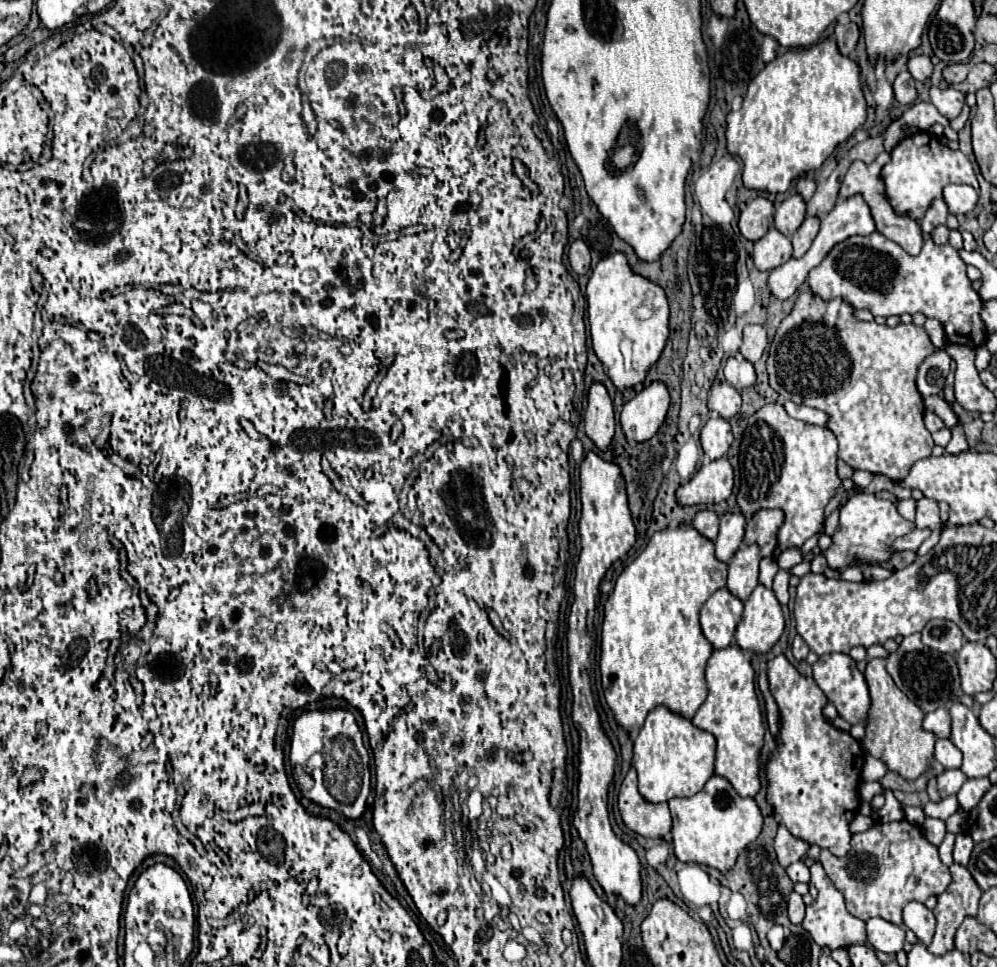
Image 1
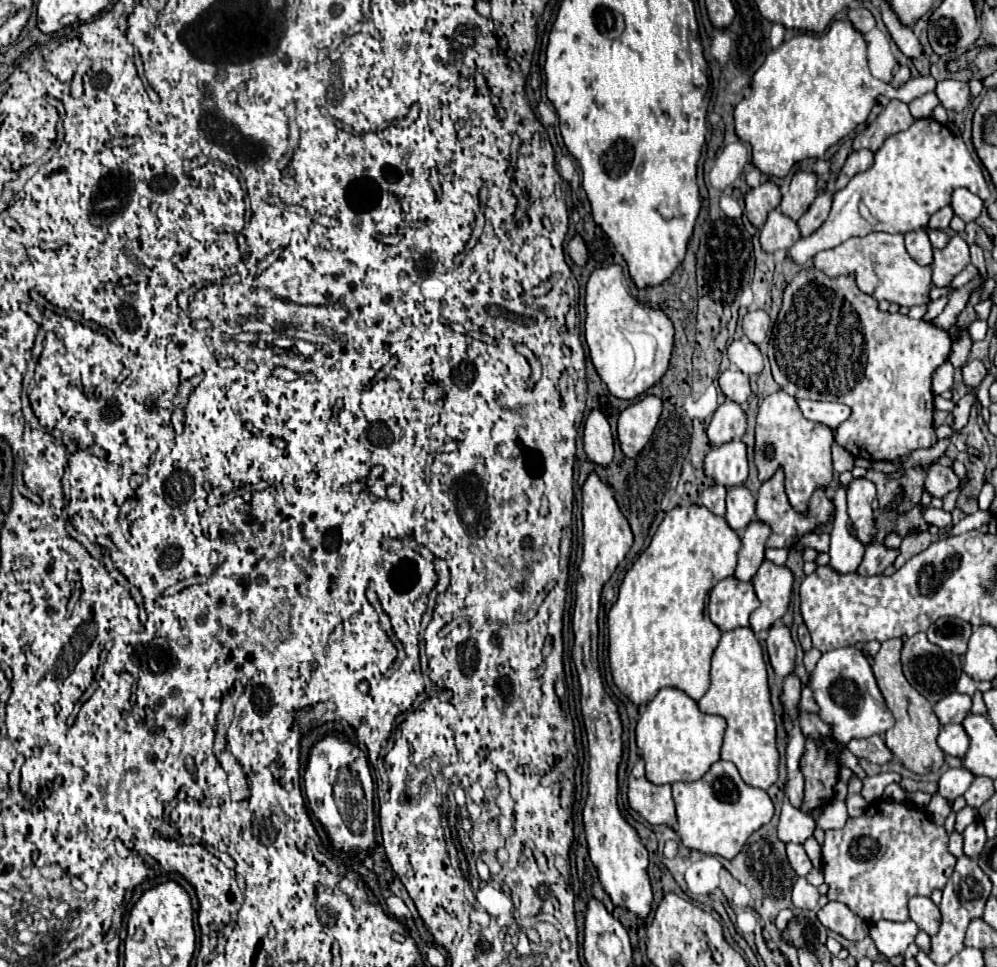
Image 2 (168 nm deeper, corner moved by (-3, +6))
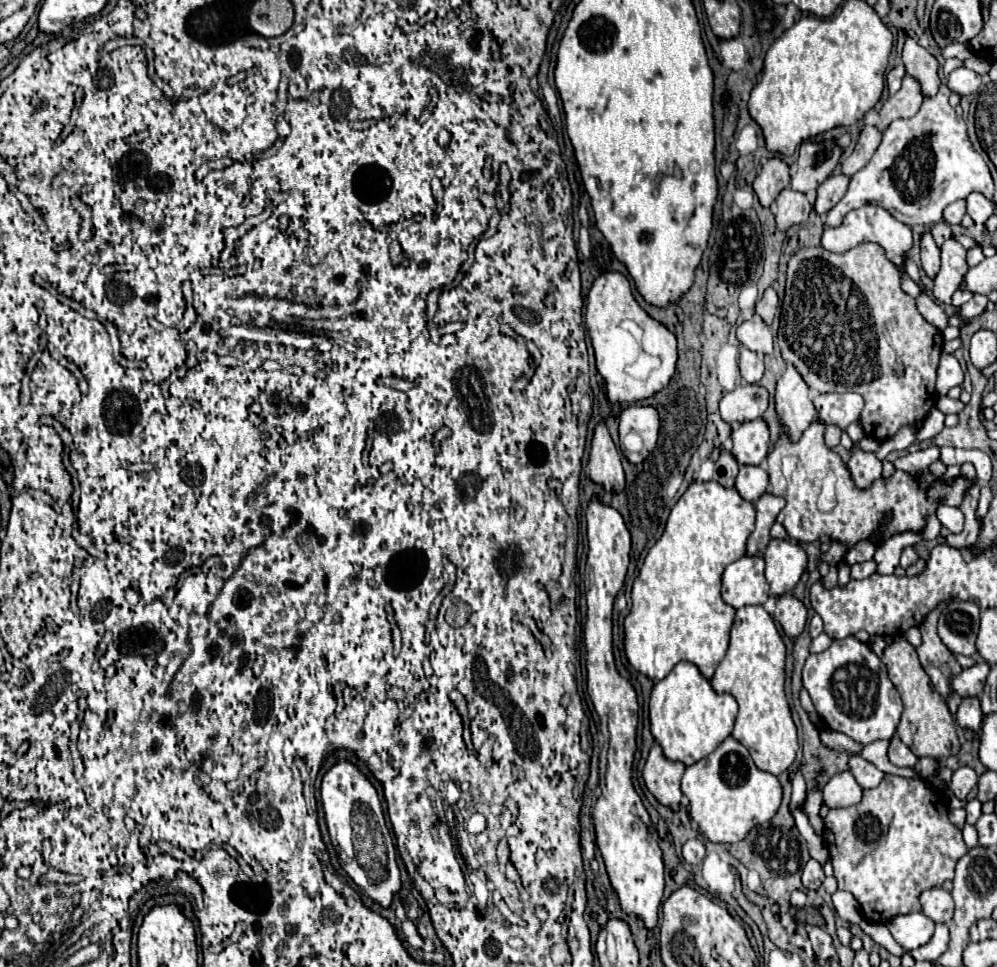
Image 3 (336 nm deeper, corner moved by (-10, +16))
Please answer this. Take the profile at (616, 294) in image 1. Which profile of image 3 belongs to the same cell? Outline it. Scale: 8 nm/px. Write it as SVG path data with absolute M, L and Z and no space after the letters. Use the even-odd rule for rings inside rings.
M619 272L601 274L587 296L585 326L595 348L597 372L605 380L609 402L635 404L661 392L675 374L677 340L633 298L629 280Z

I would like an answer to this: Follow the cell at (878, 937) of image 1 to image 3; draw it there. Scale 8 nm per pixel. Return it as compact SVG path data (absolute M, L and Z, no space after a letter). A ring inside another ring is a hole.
M913 912L905 916L895 916L887 922L891 936L903 946L905 950L913 950L925 946L935 930L935 922L927 918L923 912Z

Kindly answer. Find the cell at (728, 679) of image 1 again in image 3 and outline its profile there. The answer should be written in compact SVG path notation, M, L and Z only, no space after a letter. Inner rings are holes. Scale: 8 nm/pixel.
M763 606L739 608L731 630L731 644L711 678L715 692L733 694L739 704L733 738L751 752L755 764L769 774L783 774L793 764L799 750L797 728L785 698L785 644Z

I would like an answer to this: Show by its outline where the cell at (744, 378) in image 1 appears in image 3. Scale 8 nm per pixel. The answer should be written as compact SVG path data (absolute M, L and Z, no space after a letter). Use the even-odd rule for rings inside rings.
M753 316L751 320L737 326L737 338L739 342L757 352L757 354L771 354L773 352L773 336L767 324L759 320L759 316Z

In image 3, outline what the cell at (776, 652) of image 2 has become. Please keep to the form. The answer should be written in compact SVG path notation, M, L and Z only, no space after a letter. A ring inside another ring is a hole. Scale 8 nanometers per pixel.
M783 594L777 598L773 618L781 624L787 636L799 636L807 622L807 608L793 594Z

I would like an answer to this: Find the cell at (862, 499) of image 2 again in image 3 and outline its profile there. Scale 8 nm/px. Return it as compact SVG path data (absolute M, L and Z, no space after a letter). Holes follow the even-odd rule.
M855 448L851 452L847 466L859 488L869 488L871 482L875 482L881 476L881 460L875 456L875 452L865 452L861 448Z

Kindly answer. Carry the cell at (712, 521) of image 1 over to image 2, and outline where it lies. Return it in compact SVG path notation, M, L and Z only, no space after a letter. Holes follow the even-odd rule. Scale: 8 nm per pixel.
M714 484L702 492L702 506L706 506L712 514L724 516L724 498L726 498L726 488L720 484Z

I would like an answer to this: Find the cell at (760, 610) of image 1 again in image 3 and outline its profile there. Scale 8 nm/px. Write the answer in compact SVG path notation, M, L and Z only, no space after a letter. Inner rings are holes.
M773 538L763 558L767 562L765 576L771 586L769 590L771 596L781 596L781 594L791 592L807 568L805 550L789 538L785 540Z

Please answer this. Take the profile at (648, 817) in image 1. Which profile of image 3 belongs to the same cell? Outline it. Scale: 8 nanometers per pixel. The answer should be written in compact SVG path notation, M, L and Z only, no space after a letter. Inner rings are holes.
M655 742L649 756L647 764L643 768L643 778L649 788L649 792L665 806L679 806L681 802L681 776L685 772L685 764L667 760L663 756L661 746Z

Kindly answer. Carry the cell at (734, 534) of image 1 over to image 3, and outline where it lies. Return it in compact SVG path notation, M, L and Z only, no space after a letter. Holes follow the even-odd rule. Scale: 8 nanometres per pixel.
M741 466L739 474L735 478L735 488L739 490L739 494L745 500L755 502L769 488L767 470L761 466Z

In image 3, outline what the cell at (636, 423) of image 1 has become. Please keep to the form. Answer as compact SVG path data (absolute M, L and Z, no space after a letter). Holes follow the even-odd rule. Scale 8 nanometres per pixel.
M633 404L619 418L619 448L631 464L641 464L655 448L659 436L659 416L653 406Z

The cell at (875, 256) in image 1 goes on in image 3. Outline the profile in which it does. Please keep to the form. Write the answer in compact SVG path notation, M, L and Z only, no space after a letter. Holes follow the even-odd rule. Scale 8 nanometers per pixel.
M871 204L861 206L857 210L851 210L843 218L843 224L839 228L825 228L823 236L821 236L821 246L831 250L831 252L847 252L849 248L853 248L853 246L857 246L861 242L875 242L875 244L879 244L881 248L885 248L887 258L903 270L901 254L905 254L913 246L913 236L911 236L911 228L909 226L905 226L899 220L895 220L887 210L871 206Z

